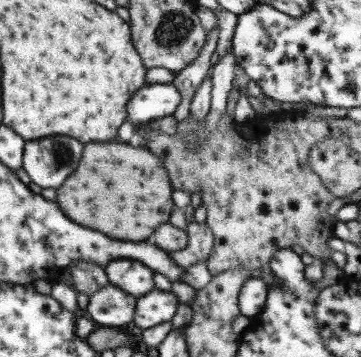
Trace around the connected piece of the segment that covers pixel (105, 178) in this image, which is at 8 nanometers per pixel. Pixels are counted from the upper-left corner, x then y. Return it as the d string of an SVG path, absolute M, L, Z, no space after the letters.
M88 143L84 145L84 155L76 171L57 189L56 203L74 223L82 227L96 229L108 237L122 241L141 242L151 240L158 225L168 221L175 206L172 199L173 187L169 173L160 157L152 154L148 148L137 143Z

